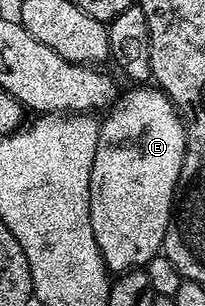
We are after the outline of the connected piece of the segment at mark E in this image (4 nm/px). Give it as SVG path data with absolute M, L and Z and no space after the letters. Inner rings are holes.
M140 84L128 95L119 97L115 104L103 115L100 123L100 135L98 136L98 152L94 152L94 168L90 172L90 192L92 193L92 203L90 204L90 224L94 228L94 240L104 257L104 265L112 272L127 272L137 268L147 267L148 262L161 253L164 244L164 233L168 231L168 224L172 220L174 209L174 199L178 193L180 184L180 173L184 163L184 153L186 152L186 136L184 135L184 122L180 118L180 113L176 106L164 94L163 90L152 84Z

